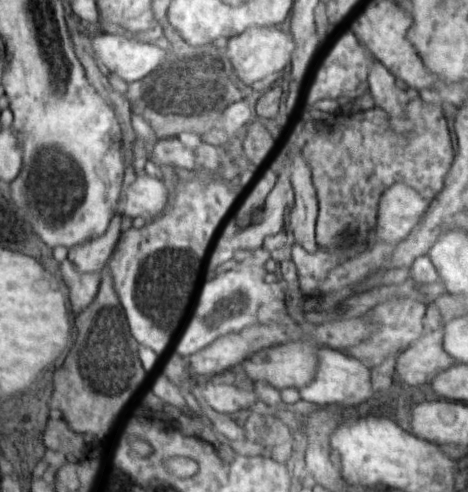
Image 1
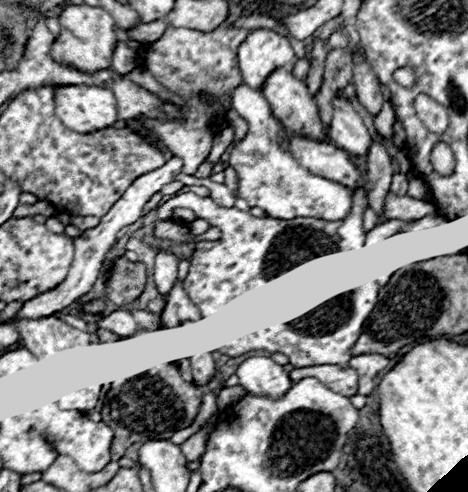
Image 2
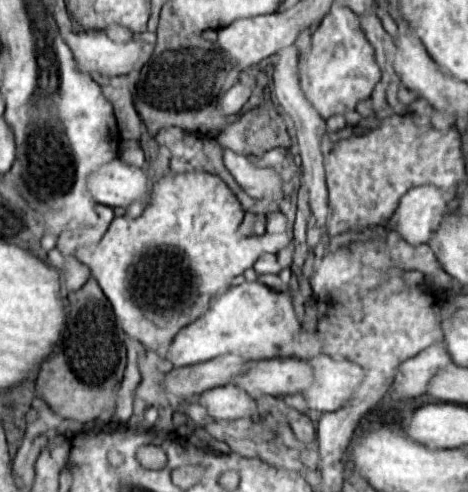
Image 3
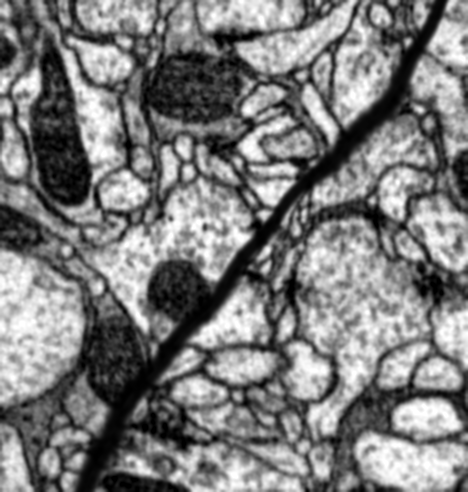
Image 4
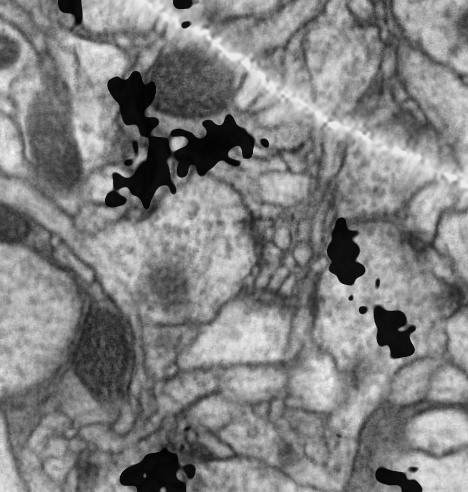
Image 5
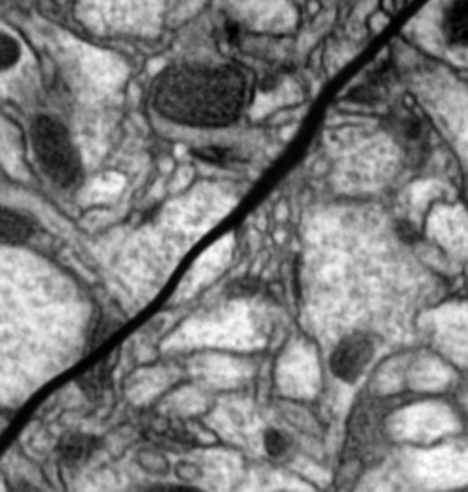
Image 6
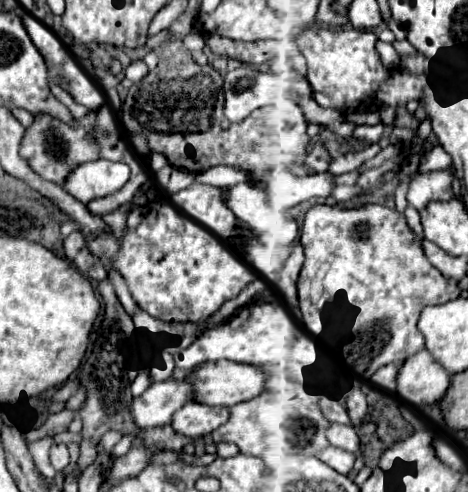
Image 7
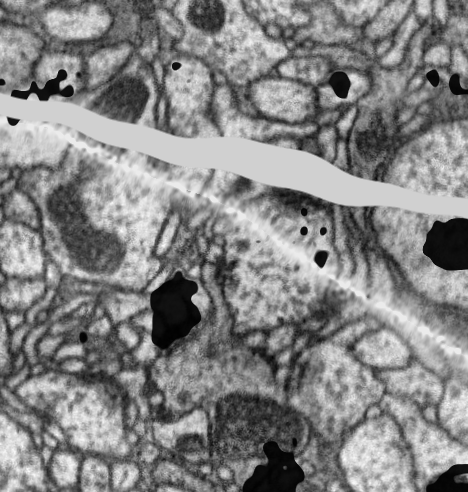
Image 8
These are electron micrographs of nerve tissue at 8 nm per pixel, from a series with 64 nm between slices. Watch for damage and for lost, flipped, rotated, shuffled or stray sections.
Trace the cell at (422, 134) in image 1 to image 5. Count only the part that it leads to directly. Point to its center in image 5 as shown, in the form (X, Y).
(378, 177)

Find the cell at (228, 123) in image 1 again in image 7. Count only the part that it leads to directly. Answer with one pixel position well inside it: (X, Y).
(248, 89)

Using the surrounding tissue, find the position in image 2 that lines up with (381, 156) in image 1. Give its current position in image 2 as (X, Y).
(61, 157)

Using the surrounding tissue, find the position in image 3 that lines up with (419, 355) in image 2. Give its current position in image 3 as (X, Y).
(49, 323)

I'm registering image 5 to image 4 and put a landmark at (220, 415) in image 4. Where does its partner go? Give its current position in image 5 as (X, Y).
(243, 430)

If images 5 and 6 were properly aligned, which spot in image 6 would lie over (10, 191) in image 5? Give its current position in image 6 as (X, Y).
(13, 195)

